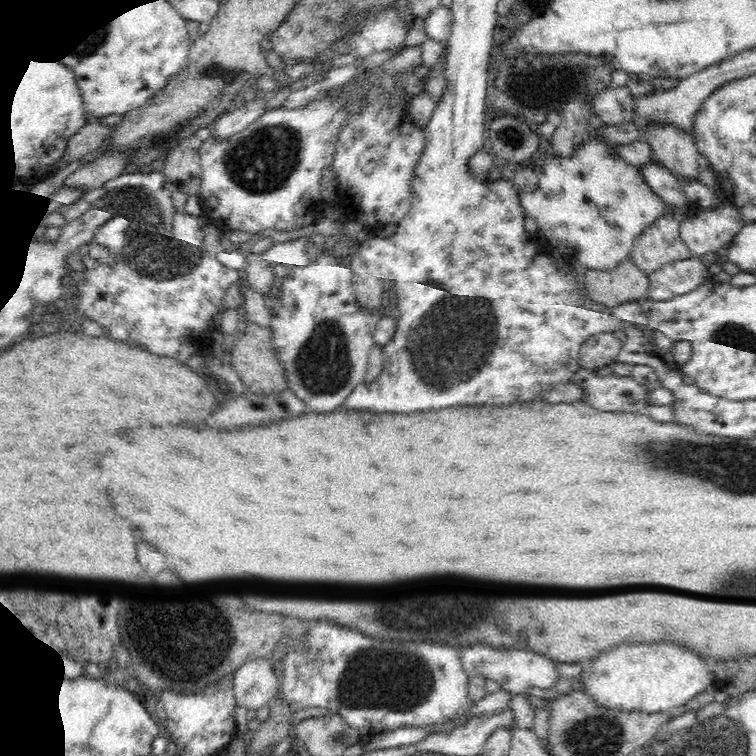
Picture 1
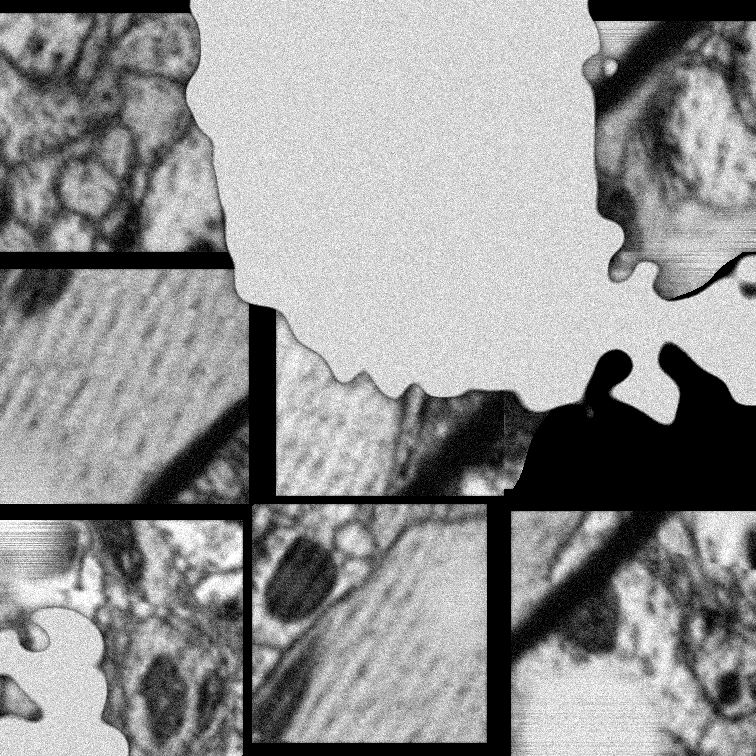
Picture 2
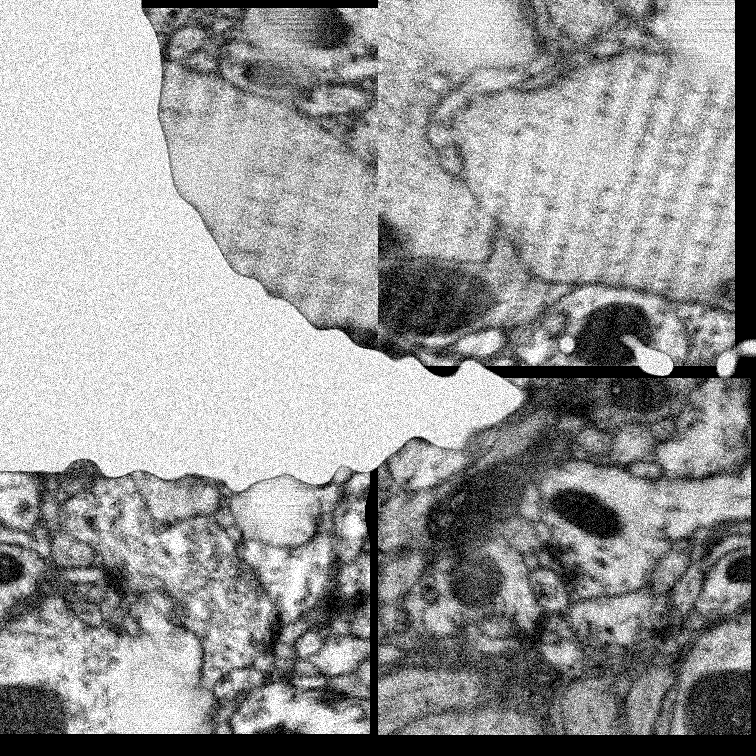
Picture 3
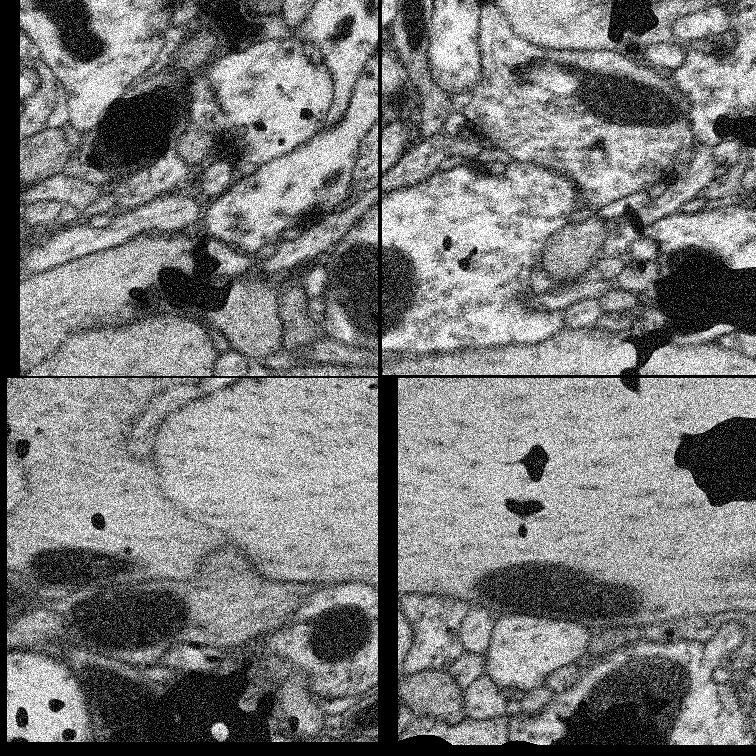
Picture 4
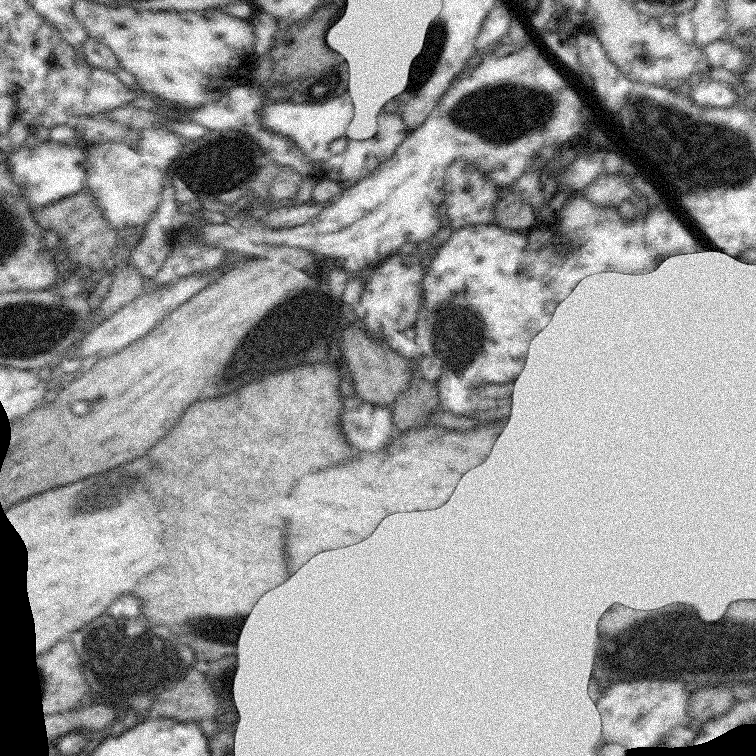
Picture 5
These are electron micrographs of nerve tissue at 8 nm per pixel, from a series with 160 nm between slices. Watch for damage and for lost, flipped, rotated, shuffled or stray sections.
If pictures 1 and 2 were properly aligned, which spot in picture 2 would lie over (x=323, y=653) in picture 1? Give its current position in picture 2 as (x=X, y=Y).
(x=350, y=554)

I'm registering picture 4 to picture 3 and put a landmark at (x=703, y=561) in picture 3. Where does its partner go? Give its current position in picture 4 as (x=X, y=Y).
(x=356, y=124)

